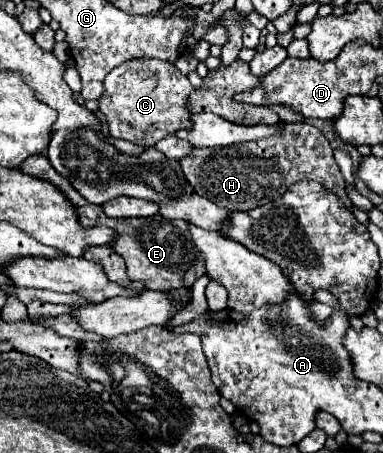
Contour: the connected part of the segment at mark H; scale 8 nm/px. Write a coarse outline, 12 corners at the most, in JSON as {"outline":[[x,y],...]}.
{"outline":[[307,122],[179,160],[231,212],[319,180],[351,212],[329,140]]}

